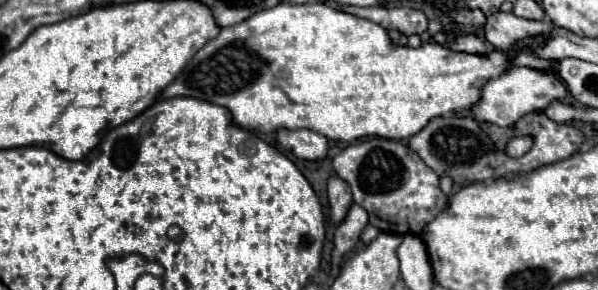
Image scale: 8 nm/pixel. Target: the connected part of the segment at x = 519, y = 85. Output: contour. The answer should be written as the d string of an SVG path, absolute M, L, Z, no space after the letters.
M512 65L504 75L500 75L498 79L490 79L482 87L482 97L472 107L472 115L478 121L488 121L488 123L496 123L500 127L508 127L508 125L514 125L526 113L544 111L552 101L562 101L566 95L568 95L566 85L562 83L562 79L556 73Z

